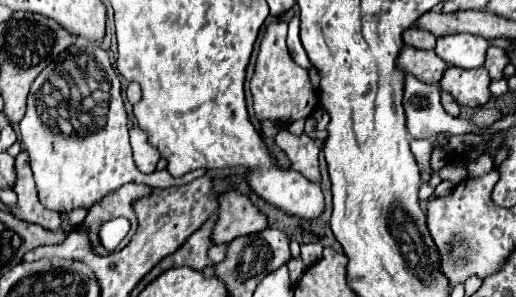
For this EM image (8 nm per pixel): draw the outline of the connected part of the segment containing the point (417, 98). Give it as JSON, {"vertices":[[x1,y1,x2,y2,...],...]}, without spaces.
{"vertices":[[406,75,406,85,404,85,404,109,406,109,406,127,410,137,414,139,428,139,438,133,452,133,452,135,484,135,486,129,478,127,476,123,468,123,466,119,452,117,446,113,446,109,440,103,440,89,430,83,418,81,414,75]]}

